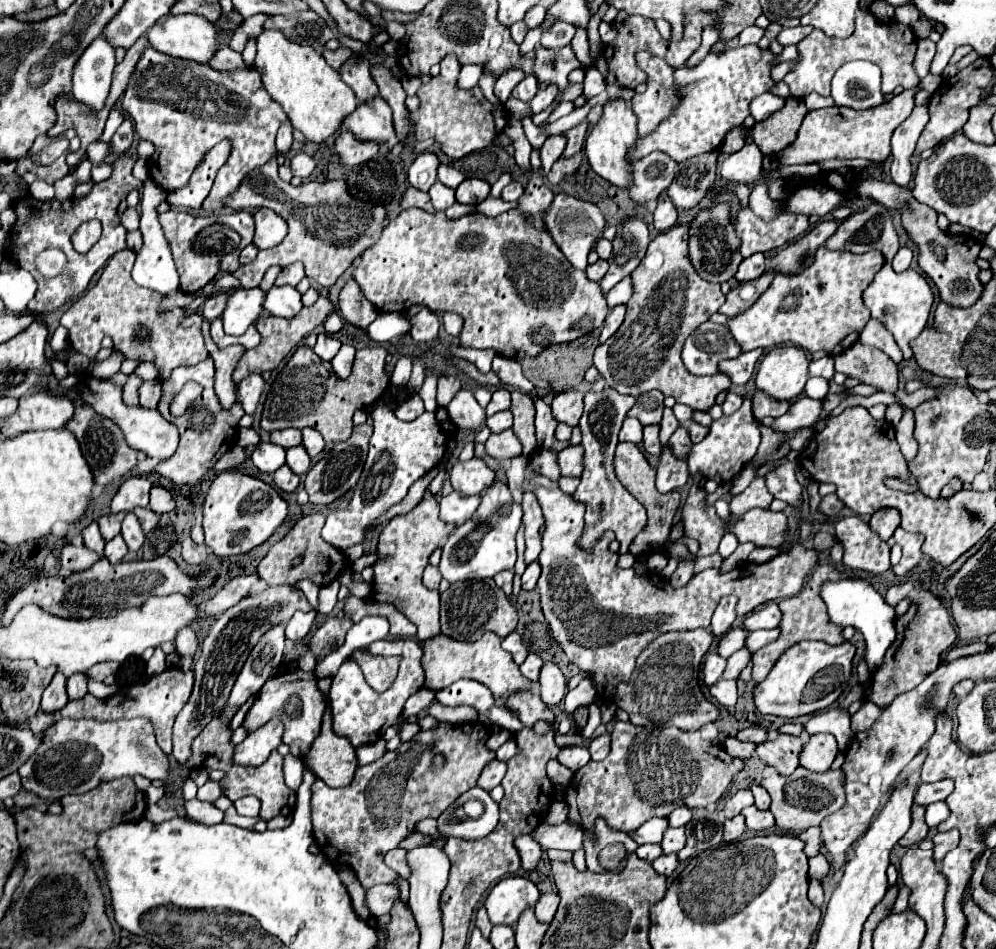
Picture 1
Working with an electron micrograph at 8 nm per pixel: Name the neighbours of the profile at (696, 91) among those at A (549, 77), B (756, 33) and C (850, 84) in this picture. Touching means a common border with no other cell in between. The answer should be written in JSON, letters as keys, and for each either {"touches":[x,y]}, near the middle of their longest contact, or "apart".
{"A":"apart","B":{"touches":[744,45]},"C":"apart"}

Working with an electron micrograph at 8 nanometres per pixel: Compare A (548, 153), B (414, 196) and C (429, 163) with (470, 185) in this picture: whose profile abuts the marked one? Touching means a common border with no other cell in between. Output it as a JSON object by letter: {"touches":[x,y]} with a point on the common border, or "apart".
{"A":"apart","B":"apart","C":"apart"}

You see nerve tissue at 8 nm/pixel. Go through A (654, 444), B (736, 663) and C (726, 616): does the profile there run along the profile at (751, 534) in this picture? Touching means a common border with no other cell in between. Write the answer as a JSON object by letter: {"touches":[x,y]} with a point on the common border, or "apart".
{"A":"apart","B":"apart","C":"apart"}

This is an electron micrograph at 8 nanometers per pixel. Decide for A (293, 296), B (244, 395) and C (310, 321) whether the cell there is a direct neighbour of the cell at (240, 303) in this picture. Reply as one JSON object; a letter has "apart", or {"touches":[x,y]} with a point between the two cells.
{"A":{"touches":[263,303]},"B":"apart","C":{"touches":[259,318]}}

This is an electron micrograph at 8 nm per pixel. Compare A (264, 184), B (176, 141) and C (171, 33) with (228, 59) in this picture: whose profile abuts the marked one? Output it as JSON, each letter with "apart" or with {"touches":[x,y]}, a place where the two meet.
{"A":"apart","B":{"touches":[225,70]},"C":{"touches":[215,53]}}

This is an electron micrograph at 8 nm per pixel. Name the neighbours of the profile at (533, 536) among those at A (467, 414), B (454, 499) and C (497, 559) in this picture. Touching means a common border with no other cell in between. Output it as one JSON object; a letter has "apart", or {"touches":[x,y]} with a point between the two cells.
{"A":"apart","B":"apart","C":{"touches":[522,512]}}

